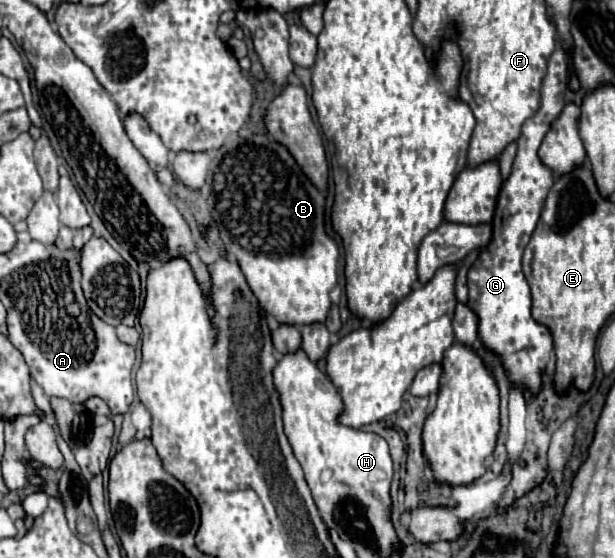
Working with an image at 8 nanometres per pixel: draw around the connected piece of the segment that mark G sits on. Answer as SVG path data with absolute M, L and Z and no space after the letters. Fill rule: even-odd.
M554 51L542 83L540 109L522 127L512 173L498 195L498 205L492 219L492 241L468 271L468 307L478 317L478 337L488 351L500 357L510 385L530 391L530 395L538 395L542 389L542 373L546 371L552 353L552 335L530 315L530 287L522 273L522 251L536 227L544 199L554 185L552 171L538 159L538 147L566 105L564 91L566 59L562 59L562 51Z

